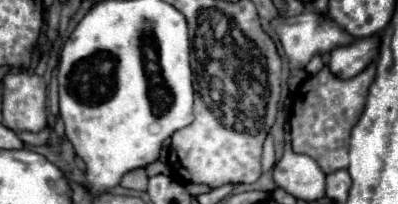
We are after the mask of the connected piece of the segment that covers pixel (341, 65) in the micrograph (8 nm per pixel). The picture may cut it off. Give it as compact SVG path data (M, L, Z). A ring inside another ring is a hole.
M374 35L368 39L358 39L352 45L338 47L330 53L328 67L334 73L334 77L350 79L360 71L364 71L364 67L378 55L378 45L380 45L380 39L378 35Z

